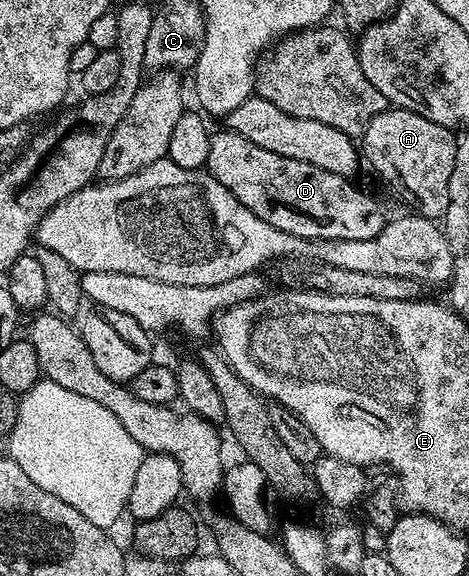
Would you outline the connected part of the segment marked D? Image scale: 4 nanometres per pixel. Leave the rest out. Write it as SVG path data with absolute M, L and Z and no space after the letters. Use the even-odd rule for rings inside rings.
M226 127L220 128L221 131L212 132L211 142L209 143L209 159L207 160L206 172L213 175L213 179L217 179L217 183L221 183L221 187L225 187L229 191L233 191L233 195L237 195L237 199L241 203L245 203L245 207L249 207L249 211L253 211L253 215L257 215L257 219L265 219L265 223L269 223L273 227L277 227L277 231L289 231L289 235L297 235L304 237L310 241L340 241L341 239L373 239L382 231L385 224L385 216L383 217L383 209L370 197L367 193L362 193L354 184L354 180L342 177L341 175L333 175L333 171L325 171L321 167L313 167L313 163L301 163L301 159L285 159L285 155L273 155L273 151L265 151L265 147L257 147L257 143L249 143L249 139L245 139L242 135L237 135L232 129Z

